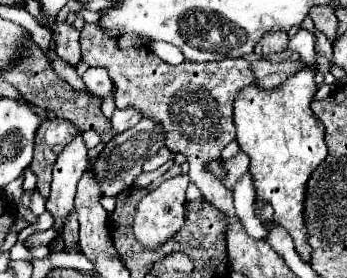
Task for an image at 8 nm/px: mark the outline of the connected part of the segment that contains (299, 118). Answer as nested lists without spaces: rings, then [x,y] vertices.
[[[303,65],[295,75],[291,75],[285,83],[273,89],[263,89],[257,83],[247,85],[245,89],[239,91],[239,97],[235,99],[235,127],[237,127],[237,143],[239,147],[249,155],[251,159],[251,175],[255,179],[257,187],[257,199],[269,201],[275,209],[275,221],[283,225],[293,241],[295,249],[299,249],[299,255],[309,261],[311,257],[311,247],[307,245],[307,235],[305,235],[305,219],[303,219],[303,191],[307,185],[309,173],[315,171],[315,167],[327,157],[327,147],[325,147],[325,127],[323,123],[315,117],[311,111],[311,101],[317,91],[315,85],[315,69],[309,65]]]

